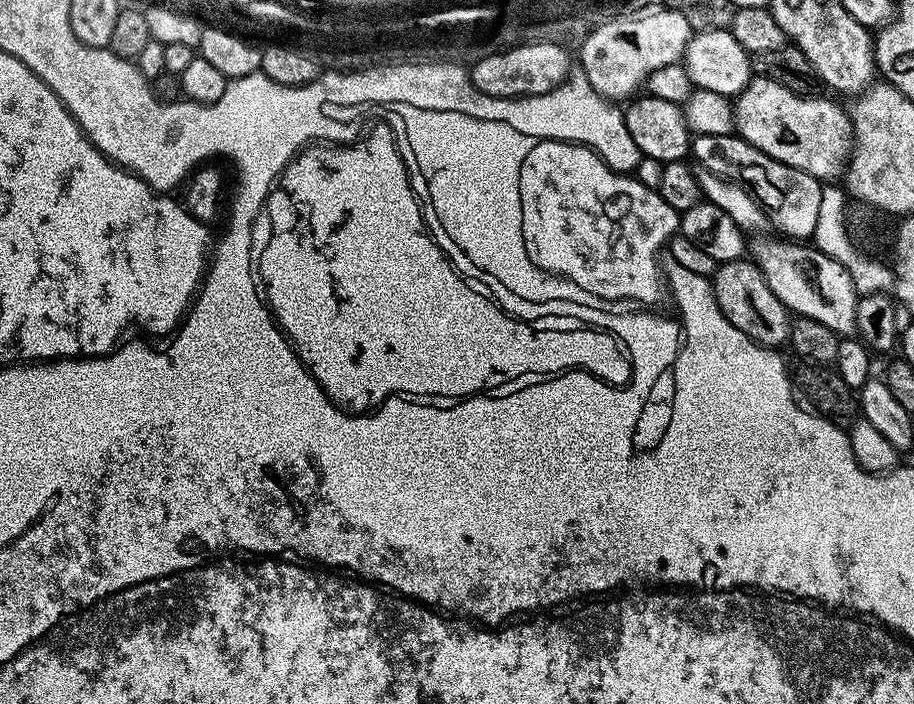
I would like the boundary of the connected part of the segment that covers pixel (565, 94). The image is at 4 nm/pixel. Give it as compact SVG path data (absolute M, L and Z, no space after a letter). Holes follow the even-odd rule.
M573 71L569 79L546 94L521 96L519 99L520 108L524 108L524 112L520 112L520 124L524 124L524 128L520 128L520 136L524 136L524 132L544 132L544 136L548 136L548 132L552 132L552 144L570 142L576 146L586 146L586 150L598 154L598 158L602 158L605 164L613 165L616 171L625 174L631 173L641 160L641 152L634 144L630 131L626 128L623 111L613 101L599 96L594 90L594 86L590 86L590 82L584 77L583 71ZM552 112L560 112L560 116L552 116ZM540 116L544 116L544 124L536 124L536 120L540 120ZM548 116L552 116L552 124L548 124Z

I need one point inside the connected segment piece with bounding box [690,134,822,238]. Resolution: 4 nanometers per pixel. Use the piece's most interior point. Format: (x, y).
(790, 197)

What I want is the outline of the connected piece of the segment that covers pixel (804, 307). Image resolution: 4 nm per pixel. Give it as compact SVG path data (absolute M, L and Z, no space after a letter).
M768 234L753 240L756 241L753 244L751 241L750 259L758 266L758 270L762 270L766 284L770 290L774 290L774 294L778 294L778 302L787 306L789 313L797 317L814 318L814 322L830 326L830 330L834 330L841 338L857 335L856 286L850 274L834 258L827 257L815 246L802 248L798 242L771 240Z

